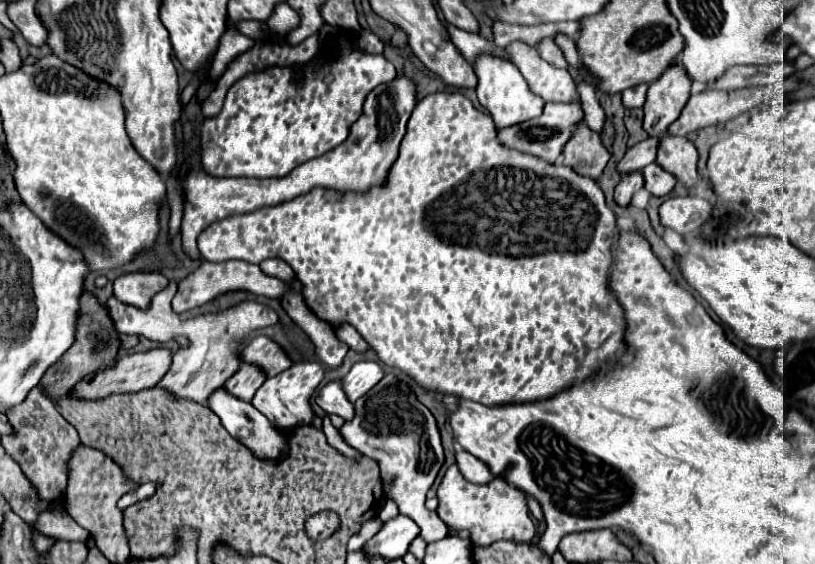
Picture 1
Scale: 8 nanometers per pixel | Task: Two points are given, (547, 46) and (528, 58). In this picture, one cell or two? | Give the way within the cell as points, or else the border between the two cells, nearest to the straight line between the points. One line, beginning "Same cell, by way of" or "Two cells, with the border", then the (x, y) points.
Two cells, with the border (537, 48), (538, 55), (542, 59), (544, 59), (544, 61), (547, 61), (550, 65), (553, 65), (554, 67), (567, 69)

